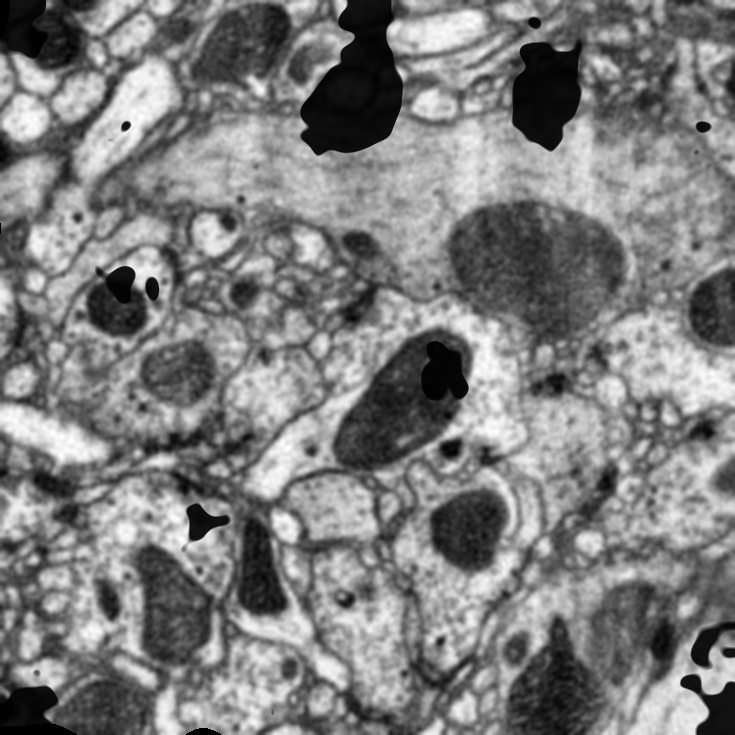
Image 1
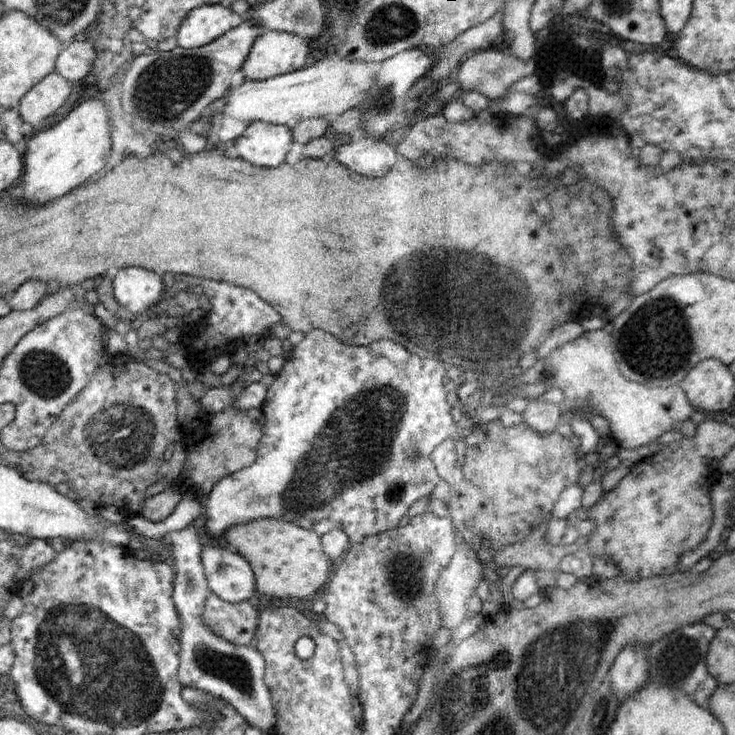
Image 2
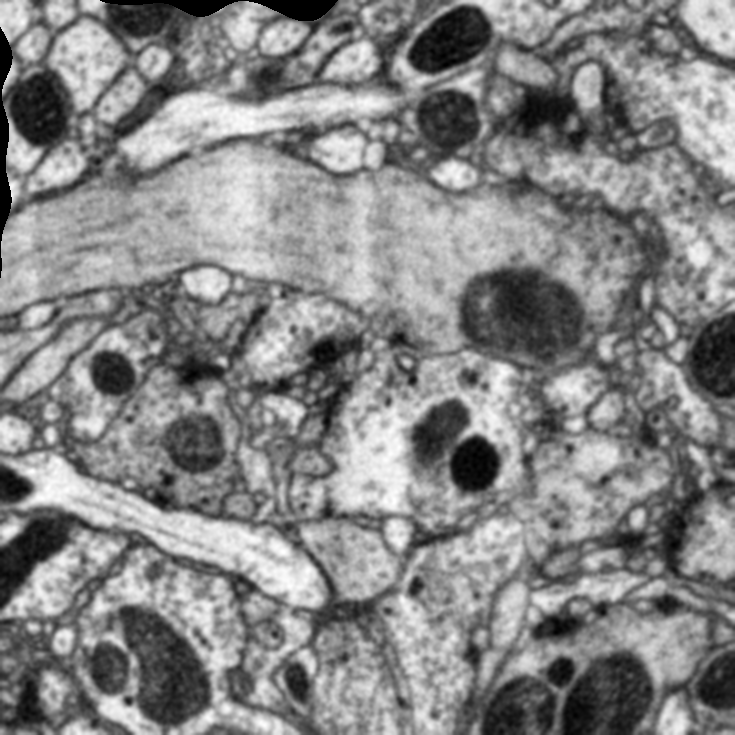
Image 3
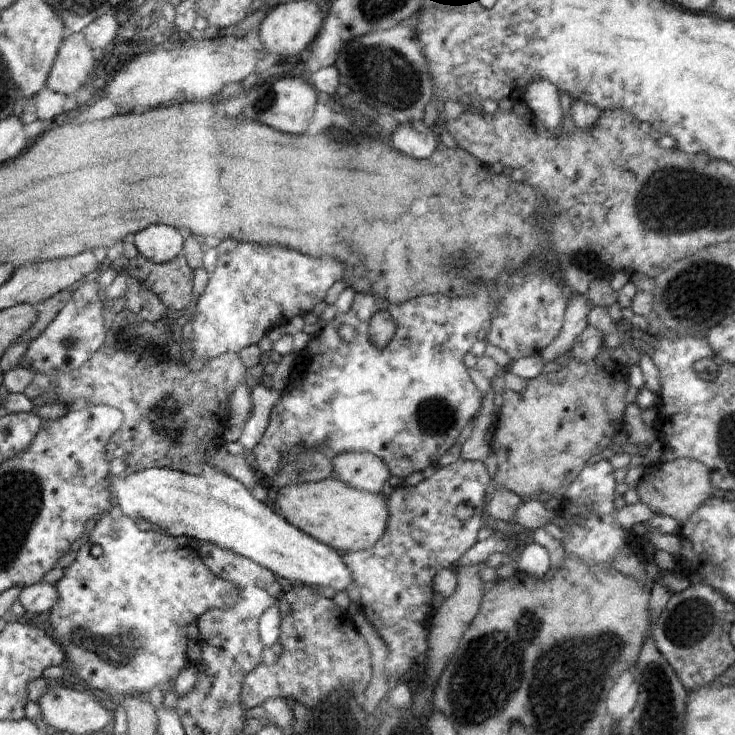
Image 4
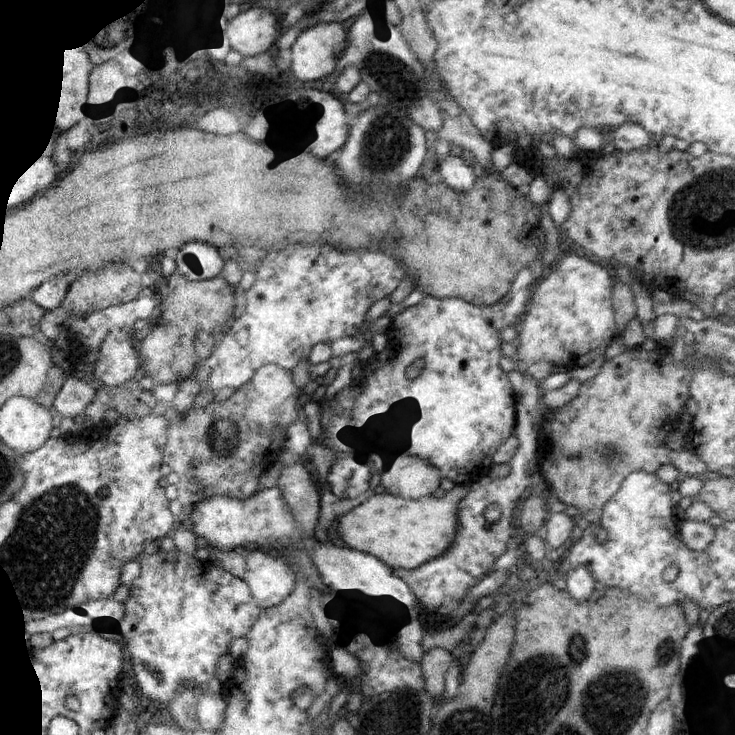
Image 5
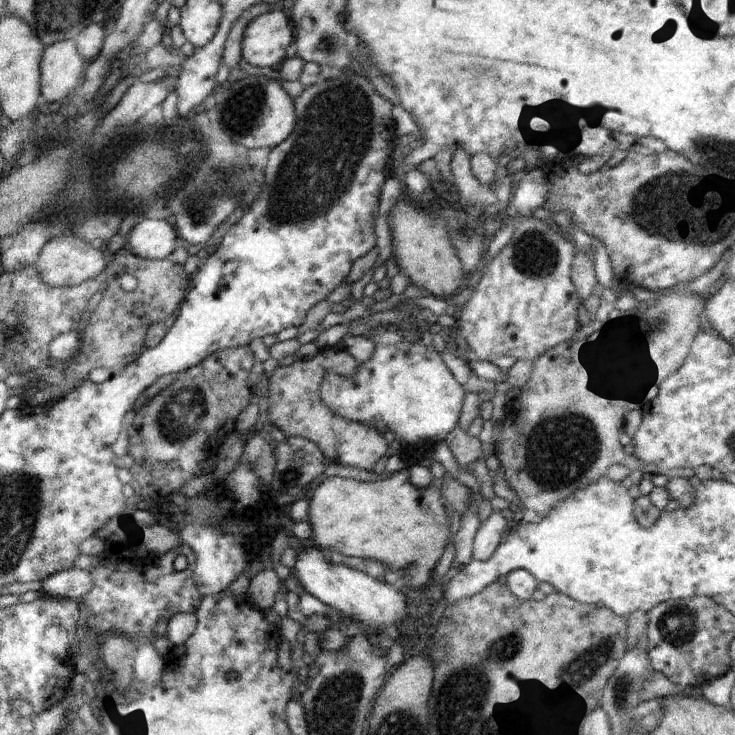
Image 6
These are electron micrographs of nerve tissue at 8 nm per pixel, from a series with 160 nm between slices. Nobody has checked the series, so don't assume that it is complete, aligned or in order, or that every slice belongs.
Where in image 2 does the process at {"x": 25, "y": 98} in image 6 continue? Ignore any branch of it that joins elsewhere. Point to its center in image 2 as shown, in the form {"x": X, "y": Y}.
{"x": 13, "y": 56}

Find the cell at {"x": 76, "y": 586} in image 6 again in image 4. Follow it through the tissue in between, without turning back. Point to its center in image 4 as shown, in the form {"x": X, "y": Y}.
{"x": 39, "y": 599}

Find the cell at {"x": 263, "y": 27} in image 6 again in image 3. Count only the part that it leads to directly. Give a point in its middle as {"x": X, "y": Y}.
{"x": 357, "y": 63}

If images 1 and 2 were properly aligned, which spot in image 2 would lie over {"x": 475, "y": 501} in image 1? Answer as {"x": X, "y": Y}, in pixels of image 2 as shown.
{"x": 418, "y": 546}

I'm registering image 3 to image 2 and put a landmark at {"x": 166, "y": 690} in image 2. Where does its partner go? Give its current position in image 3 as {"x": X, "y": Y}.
{"x": 225, "y": 692}

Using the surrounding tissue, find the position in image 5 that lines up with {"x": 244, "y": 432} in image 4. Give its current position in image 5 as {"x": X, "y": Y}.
{"x": 293, "y": 450}

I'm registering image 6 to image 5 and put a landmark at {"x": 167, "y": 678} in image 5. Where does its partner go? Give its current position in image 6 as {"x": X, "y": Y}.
{"x": 112, "y": 656}

